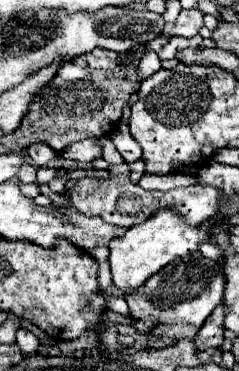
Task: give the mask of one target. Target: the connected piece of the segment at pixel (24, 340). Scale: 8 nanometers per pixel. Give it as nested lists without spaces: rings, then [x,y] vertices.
[[[20,328],[20,330],[16,332],[16,344],[22,348],[24,354],[34,354],[34,352],[38,350],[38,346],[40,346],[40,340],[38,340],[32,332]]]

